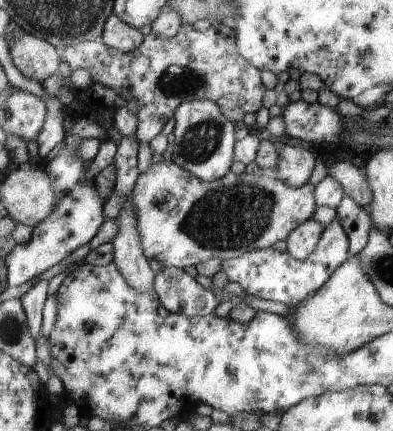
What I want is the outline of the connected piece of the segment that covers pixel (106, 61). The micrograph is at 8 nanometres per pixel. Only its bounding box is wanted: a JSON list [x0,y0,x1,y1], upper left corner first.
[61,23,267,144]

